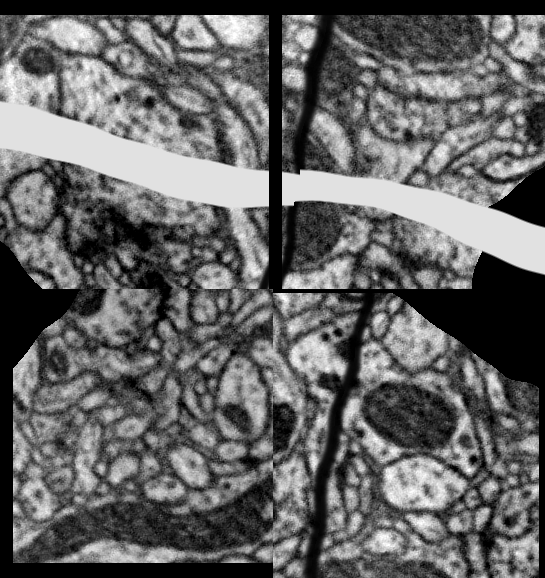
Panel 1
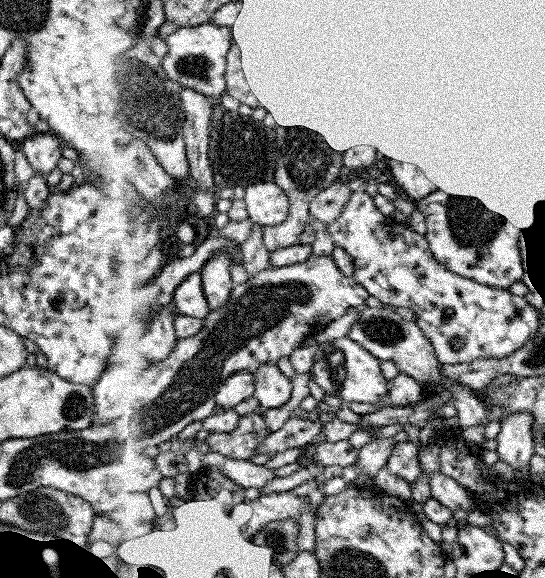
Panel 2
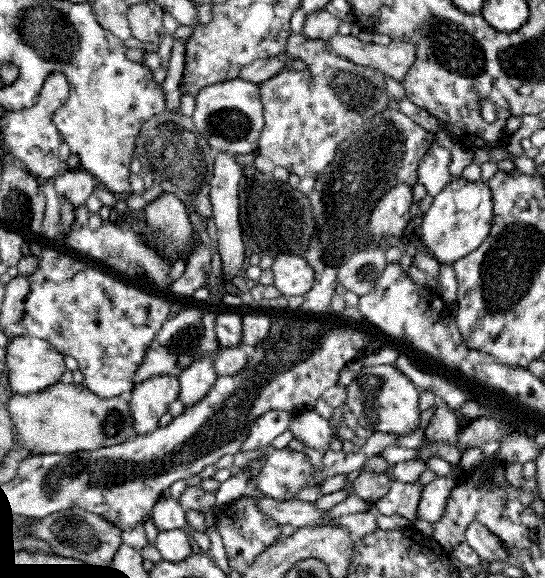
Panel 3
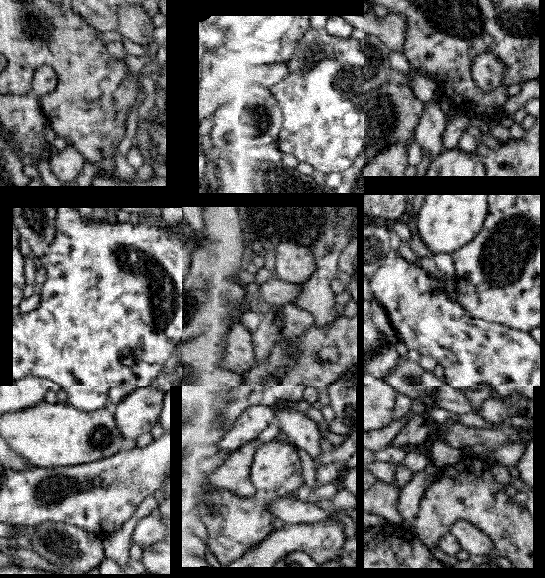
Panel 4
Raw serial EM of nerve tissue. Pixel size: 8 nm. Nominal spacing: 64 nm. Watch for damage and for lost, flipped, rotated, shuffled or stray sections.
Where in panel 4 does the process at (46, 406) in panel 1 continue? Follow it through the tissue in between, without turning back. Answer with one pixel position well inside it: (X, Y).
(322, 542)

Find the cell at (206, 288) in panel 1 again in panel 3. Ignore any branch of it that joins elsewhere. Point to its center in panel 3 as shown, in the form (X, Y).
(79, 185)

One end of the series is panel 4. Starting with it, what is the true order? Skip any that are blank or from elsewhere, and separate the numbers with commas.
4, 3, 2, 1

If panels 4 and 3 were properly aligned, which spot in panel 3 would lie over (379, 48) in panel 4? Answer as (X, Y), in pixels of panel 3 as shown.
(382, 80)

